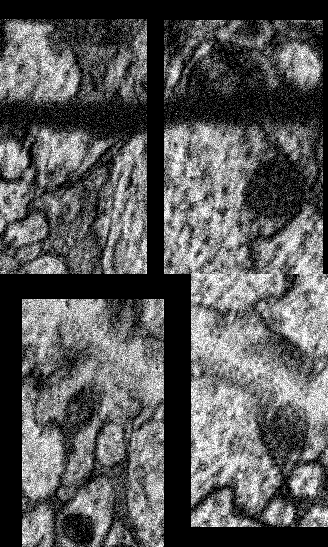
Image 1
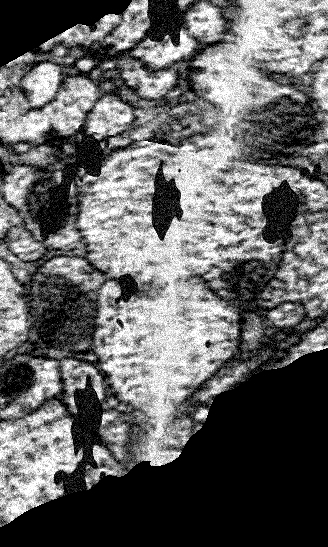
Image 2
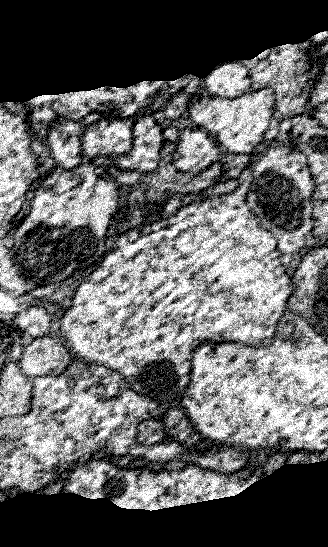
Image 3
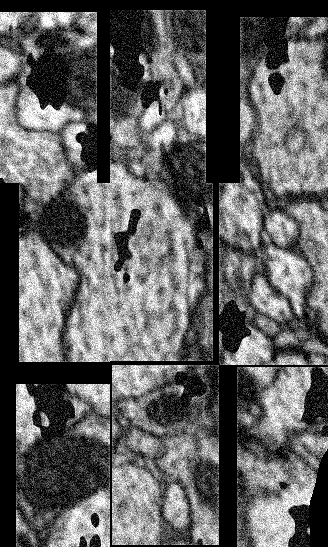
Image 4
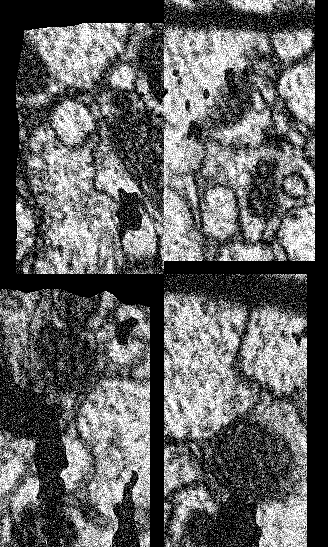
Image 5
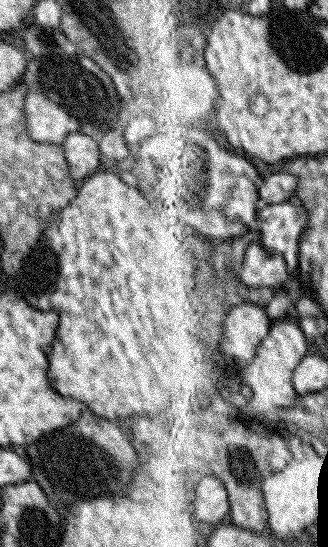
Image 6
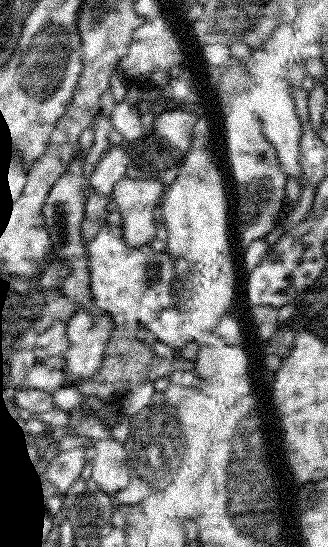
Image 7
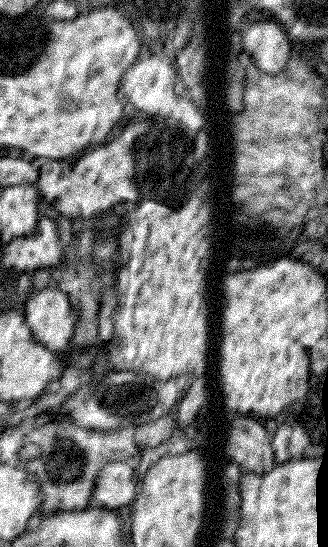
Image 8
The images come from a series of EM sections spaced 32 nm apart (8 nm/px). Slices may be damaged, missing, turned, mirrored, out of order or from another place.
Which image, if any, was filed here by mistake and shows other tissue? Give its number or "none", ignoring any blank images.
7

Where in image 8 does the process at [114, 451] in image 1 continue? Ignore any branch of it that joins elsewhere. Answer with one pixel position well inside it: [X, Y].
[116, 488]

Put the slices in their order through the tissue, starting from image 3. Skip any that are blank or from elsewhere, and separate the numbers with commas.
3, 5, 8, 2, 6, 4, 1

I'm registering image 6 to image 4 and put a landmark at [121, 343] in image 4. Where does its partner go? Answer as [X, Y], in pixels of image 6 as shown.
[133, 347]

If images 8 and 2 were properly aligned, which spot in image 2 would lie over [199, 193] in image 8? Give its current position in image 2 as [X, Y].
[275, 171]

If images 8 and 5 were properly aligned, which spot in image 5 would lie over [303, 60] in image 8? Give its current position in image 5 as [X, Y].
[39, 125]

